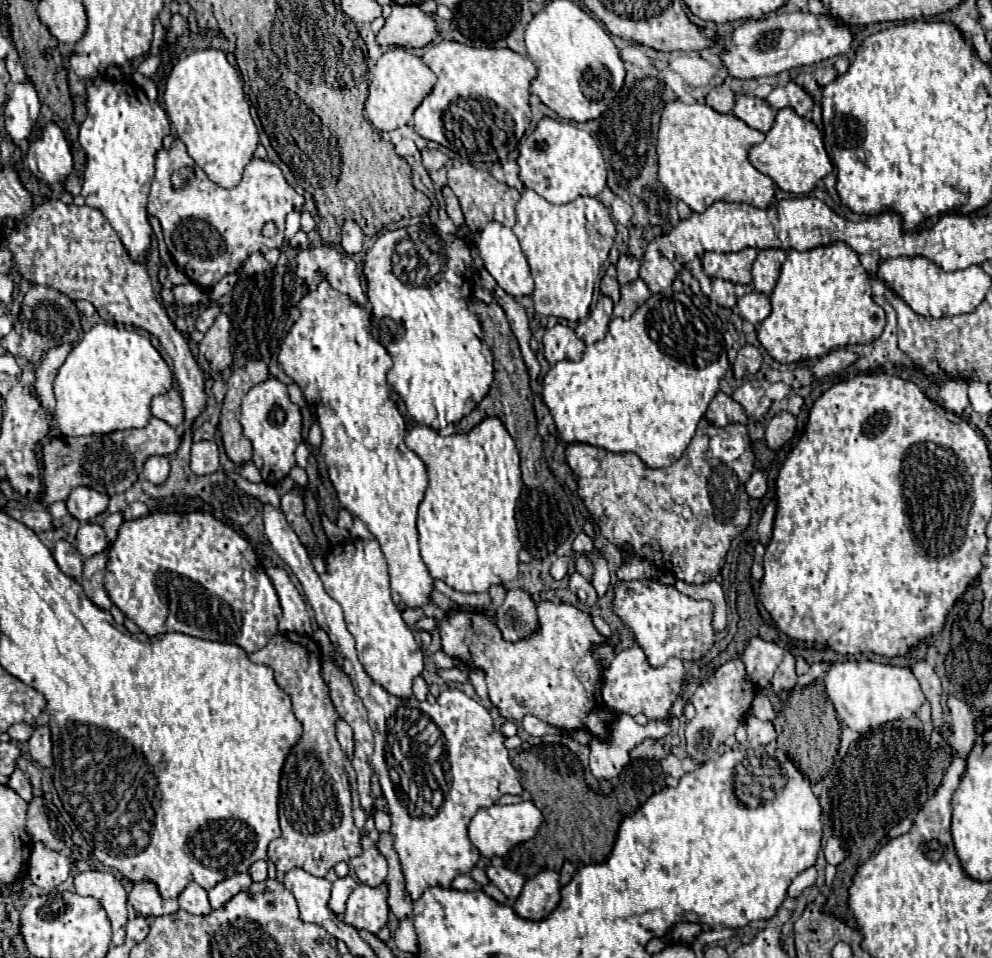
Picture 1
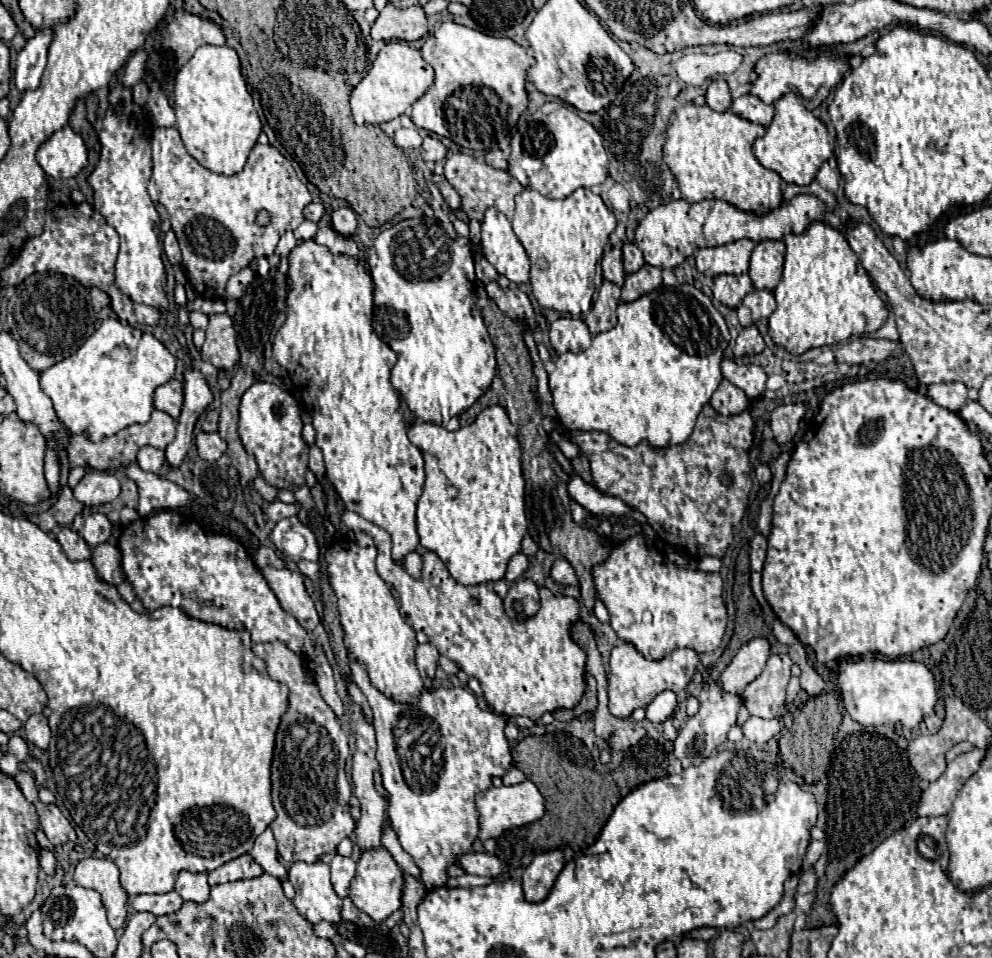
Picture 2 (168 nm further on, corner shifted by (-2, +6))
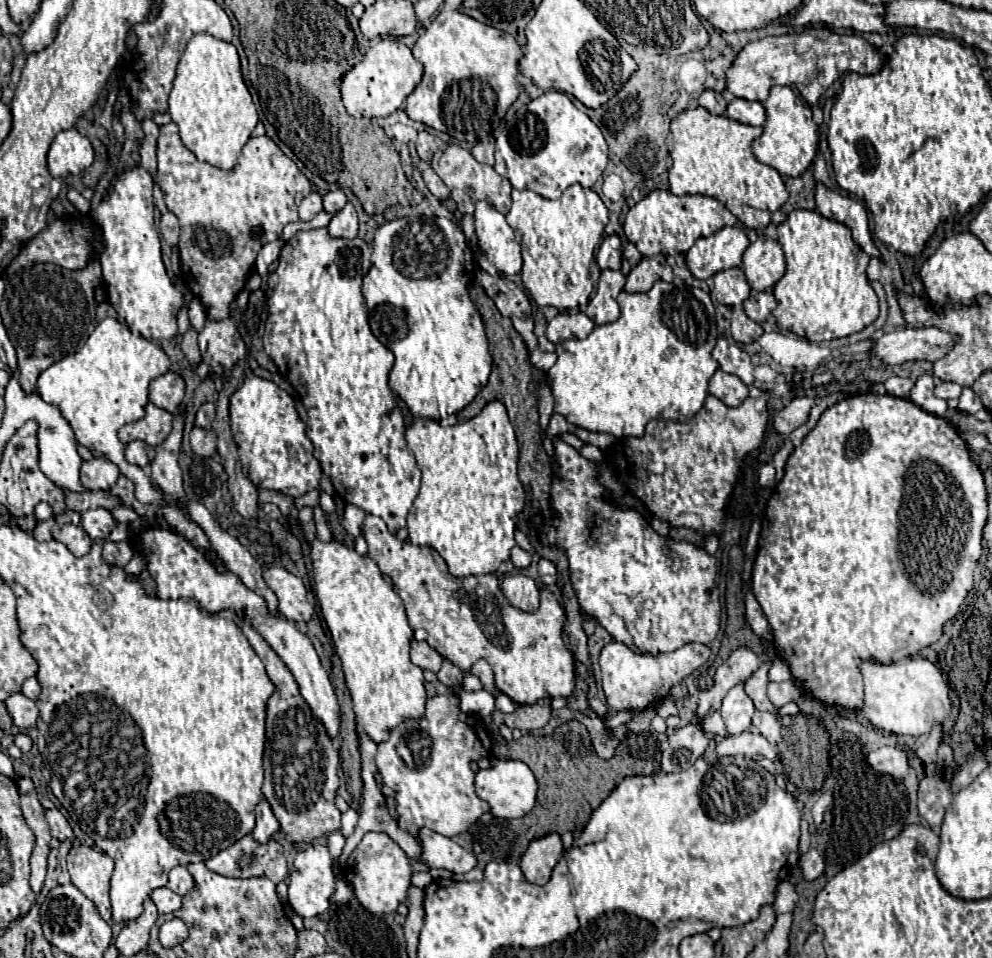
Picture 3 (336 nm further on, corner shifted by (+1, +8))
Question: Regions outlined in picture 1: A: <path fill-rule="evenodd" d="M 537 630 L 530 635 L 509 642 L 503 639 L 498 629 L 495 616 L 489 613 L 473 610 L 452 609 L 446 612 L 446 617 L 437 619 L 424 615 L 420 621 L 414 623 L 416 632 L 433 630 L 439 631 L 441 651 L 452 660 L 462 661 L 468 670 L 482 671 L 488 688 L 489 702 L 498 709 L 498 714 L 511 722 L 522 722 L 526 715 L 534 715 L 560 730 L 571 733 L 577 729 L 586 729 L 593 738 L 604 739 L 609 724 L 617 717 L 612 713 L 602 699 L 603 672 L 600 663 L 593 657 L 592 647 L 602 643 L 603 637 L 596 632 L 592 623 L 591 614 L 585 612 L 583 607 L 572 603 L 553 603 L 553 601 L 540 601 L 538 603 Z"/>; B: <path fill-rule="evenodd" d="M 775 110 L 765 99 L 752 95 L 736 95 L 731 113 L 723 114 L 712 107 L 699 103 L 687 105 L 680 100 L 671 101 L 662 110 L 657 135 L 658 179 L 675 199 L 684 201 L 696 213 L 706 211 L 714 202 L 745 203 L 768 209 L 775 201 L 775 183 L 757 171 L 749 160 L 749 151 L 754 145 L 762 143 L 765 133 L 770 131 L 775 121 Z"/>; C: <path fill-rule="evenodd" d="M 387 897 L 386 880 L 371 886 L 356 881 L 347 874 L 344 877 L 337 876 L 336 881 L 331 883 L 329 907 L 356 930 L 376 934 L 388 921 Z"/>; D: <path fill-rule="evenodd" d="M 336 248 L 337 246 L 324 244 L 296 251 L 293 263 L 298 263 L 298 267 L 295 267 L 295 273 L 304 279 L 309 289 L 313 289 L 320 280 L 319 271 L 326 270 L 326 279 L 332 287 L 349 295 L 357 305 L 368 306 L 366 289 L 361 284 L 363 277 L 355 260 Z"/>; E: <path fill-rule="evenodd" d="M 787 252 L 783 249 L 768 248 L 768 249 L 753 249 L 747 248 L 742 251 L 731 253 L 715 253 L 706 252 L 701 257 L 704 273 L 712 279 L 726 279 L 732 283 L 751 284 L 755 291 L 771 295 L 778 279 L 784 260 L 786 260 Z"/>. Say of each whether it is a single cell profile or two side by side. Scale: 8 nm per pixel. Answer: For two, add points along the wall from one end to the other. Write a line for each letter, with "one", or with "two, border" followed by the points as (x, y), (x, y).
A: one
B: two, border (731, 113), (735, 114), (749, 126), (764, 133)
C: two, border (358, 881), (345, 901), (342, 917)
D: one
E: two, border (758, 250), (750, 268), (751, 283)

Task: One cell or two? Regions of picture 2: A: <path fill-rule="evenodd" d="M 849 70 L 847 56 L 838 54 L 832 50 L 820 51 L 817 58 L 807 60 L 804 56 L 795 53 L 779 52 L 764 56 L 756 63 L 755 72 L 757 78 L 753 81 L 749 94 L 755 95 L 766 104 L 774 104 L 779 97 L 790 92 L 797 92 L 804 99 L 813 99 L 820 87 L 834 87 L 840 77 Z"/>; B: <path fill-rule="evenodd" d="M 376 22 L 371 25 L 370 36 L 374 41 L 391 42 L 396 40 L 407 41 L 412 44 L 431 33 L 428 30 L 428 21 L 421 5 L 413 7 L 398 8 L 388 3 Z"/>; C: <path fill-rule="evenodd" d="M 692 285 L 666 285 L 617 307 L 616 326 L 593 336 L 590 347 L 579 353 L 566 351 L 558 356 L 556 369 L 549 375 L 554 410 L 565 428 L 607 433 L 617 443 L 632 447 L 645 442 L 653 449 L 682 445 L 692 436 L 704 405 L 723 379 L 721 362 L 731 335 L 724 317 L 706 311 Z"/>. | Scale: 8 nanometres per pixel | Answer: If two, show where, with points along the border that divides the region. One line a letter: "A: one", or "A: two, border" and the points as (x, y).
A: one
B: one
C: one

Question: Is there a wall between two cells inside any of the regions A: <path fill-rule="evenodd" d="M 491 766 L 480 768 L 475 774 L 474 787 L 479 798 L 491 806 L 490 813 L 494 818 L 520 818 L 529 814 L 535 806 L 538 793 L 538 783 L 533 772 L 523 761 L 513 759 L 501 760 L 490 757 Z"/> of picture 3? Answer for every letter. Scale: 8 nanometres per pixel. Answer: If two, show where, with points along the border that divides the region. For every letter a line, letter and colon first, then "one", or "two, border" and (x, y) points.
A: one

